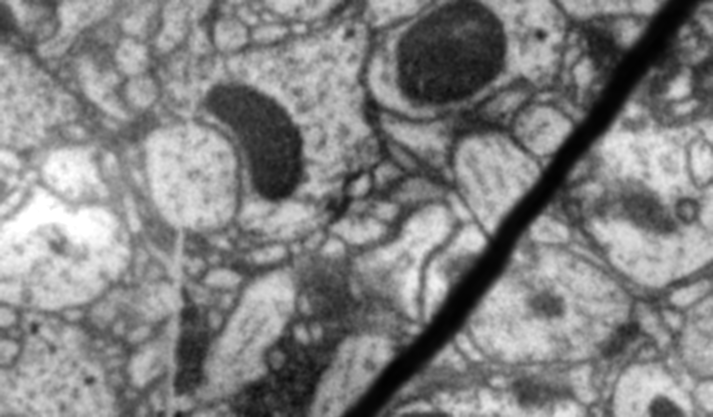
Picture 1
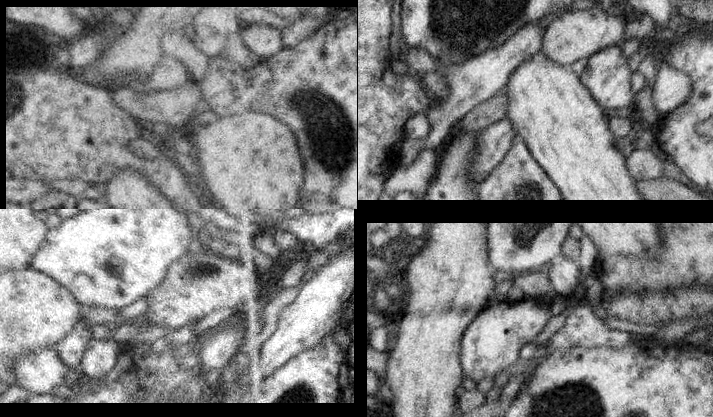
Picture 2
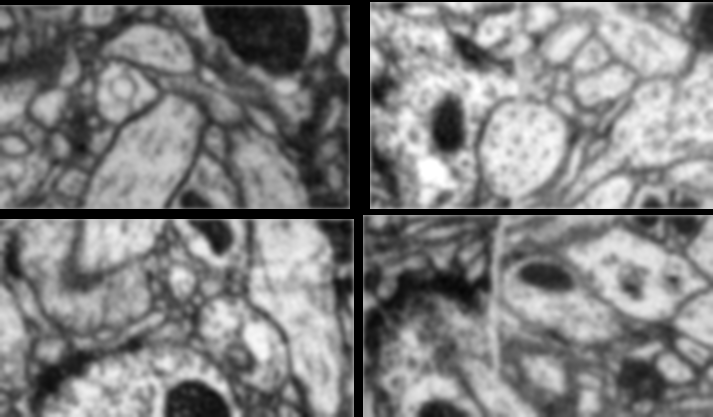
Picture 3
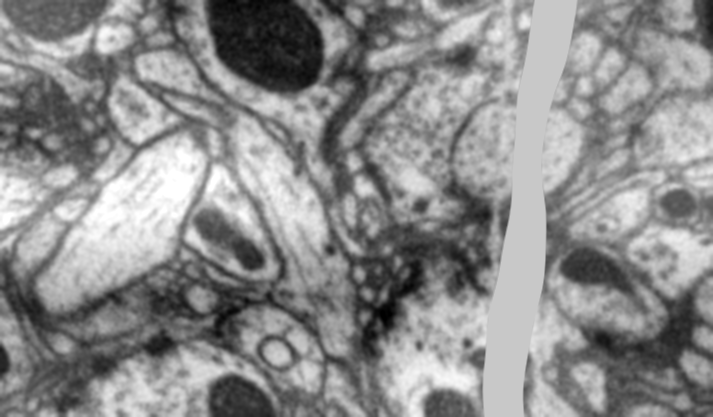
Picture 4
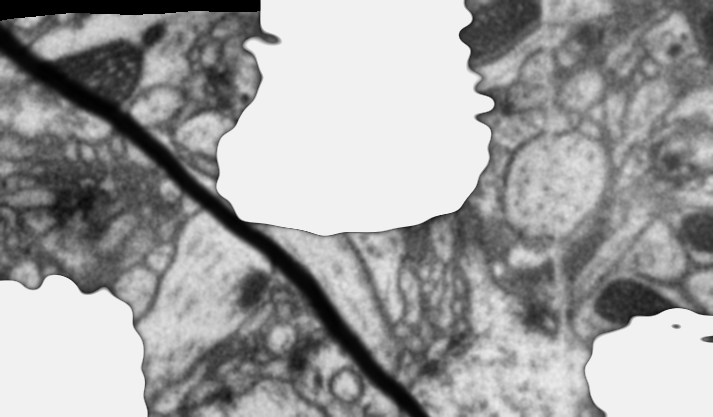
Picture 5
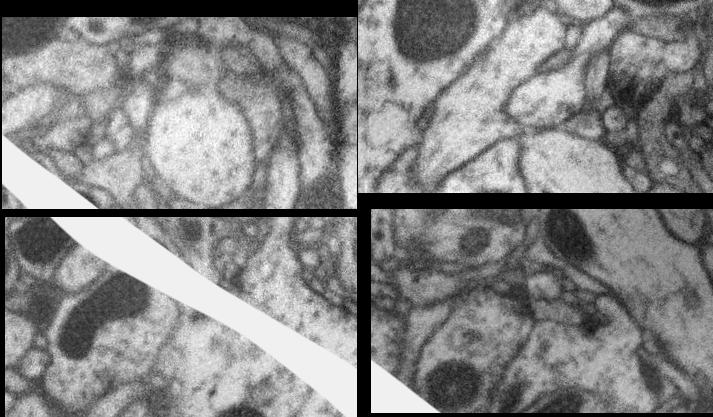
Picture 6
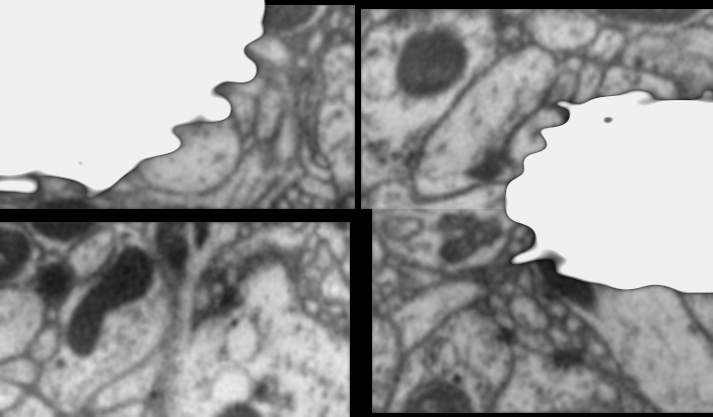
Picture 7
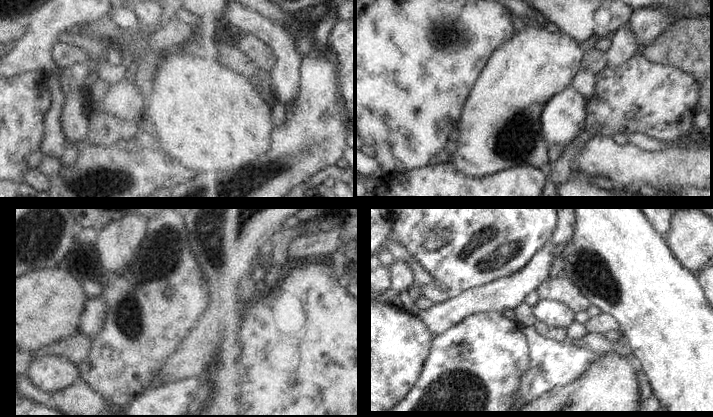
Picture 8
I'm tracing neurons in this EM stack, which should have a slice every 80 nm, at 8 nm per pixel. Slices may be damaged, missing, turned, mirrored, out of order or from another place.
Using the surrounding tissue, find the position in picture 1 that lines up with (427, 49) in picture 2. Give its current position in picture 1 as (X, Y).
(381, 104)

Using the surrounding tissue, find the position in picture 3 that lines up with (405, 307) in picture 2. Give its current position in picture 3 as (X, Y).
(336, 300)

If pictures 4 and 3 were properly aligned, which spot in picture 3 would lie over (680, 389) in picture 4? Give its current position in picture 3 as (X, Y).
(652, 392)

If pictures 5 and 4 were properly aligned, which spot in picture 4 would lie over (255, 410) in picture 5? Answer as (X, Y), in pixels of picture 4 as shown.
(178, 366)

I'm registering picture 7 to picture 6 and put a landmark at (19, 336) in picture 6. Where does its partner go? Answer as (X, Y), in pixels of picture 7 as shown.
(23, 320)

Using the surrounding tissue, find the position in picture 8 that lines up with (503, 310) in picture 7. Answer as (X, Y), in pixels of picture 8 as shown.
(524, 310)

